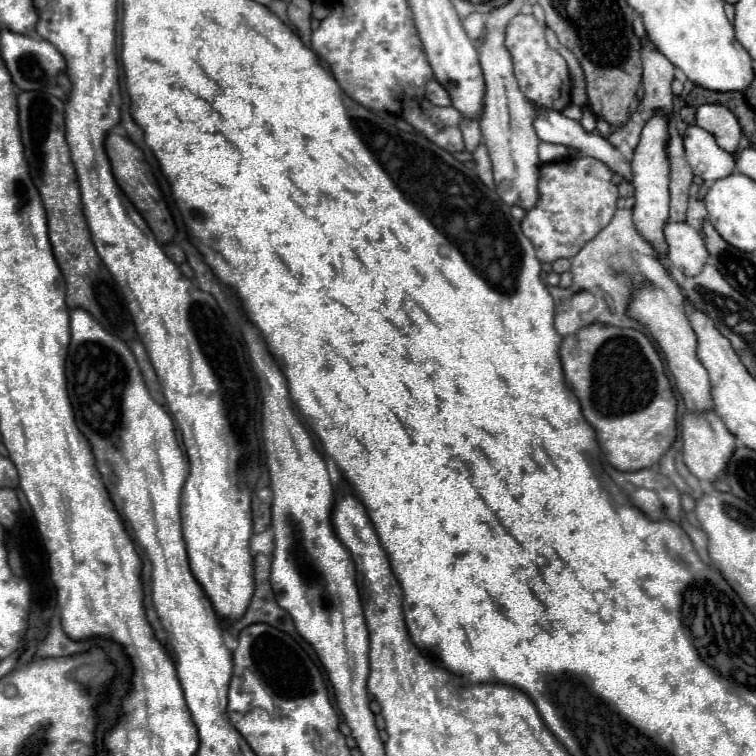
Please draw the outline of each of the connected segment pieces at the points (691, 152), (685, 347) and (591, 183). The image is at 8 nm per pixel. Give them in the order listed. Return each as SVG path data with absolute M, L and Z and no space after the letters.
M690 125L686 129L684 149L694 175L700 175L704 181L728 177L736 167L734 155L722 151L718 143L714 143L714 137L710 133L702 131L696 125Z
M644 285L632 291L630 303L626 307L626 315L636 319L638 323L642 323L650 335L654 337L654 341L658 343L660 351L666 357L668 369L672 373L672 377L676 379L676 387L682 393L682 399L686 403L686 407L690 411L706 411L712 407L712 397L710 397L710 381L708 381L708 371L702 367L702 363L696 359L696 335L690 327L688 317L684 315L684 311L680 307L676 307L674 303L668 301L666 293L656 287L656 285Z
M572 157L558 163L546 163L540 169L540 201L522 221L522 233L532 241L536 257L552 263L560 257L574 257L584 243L594 239L614 217L618 187L612 183L612 171L590 157Z

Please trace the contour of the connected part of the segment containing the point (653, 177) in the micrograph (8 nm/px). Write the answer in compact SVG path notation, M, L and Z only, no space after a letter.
M652 115L642 129L640 143L634 149L634 157L630 161L632 167L632 187L634 187L634 207L632 207L632 217L638 233L642 239L646 239L658 259L662 261L668 253L668 245L664 241L664 225L668 223L668 207L670 207L670 161L666 155L666 143L668 143L668 117L666 115Z

